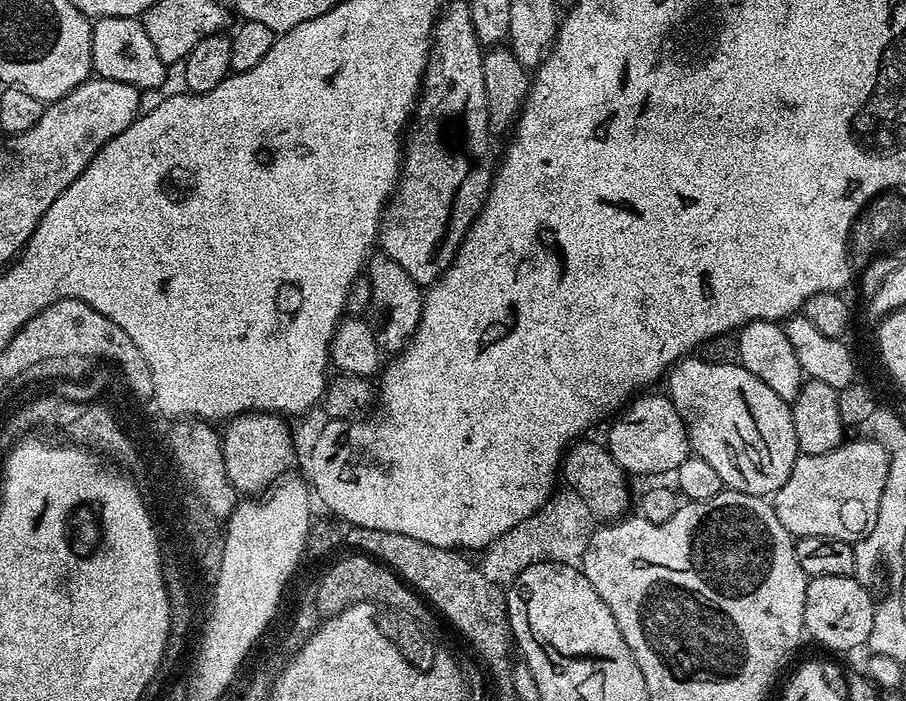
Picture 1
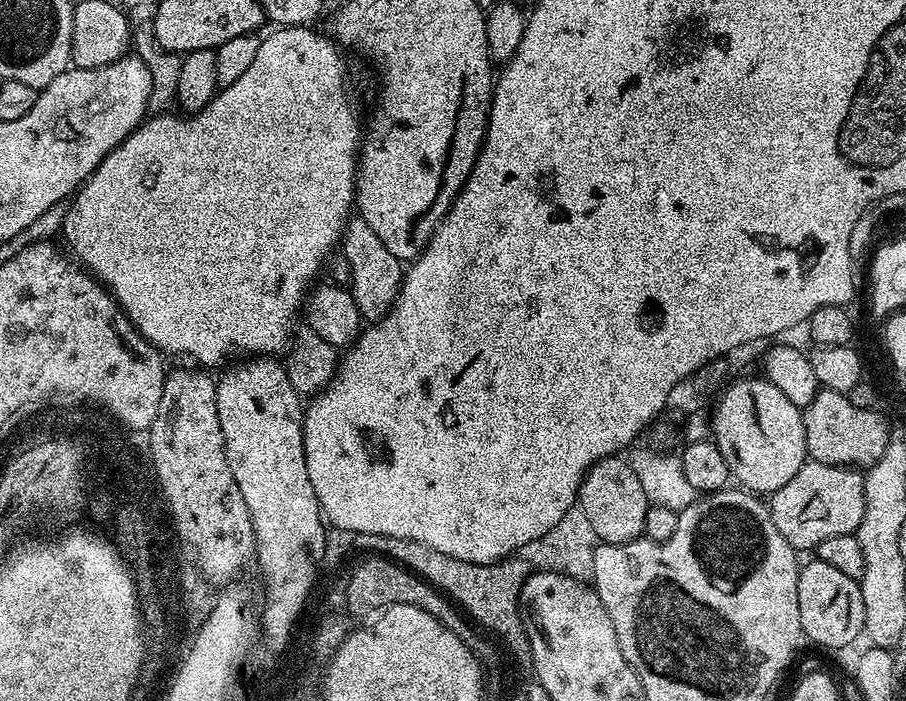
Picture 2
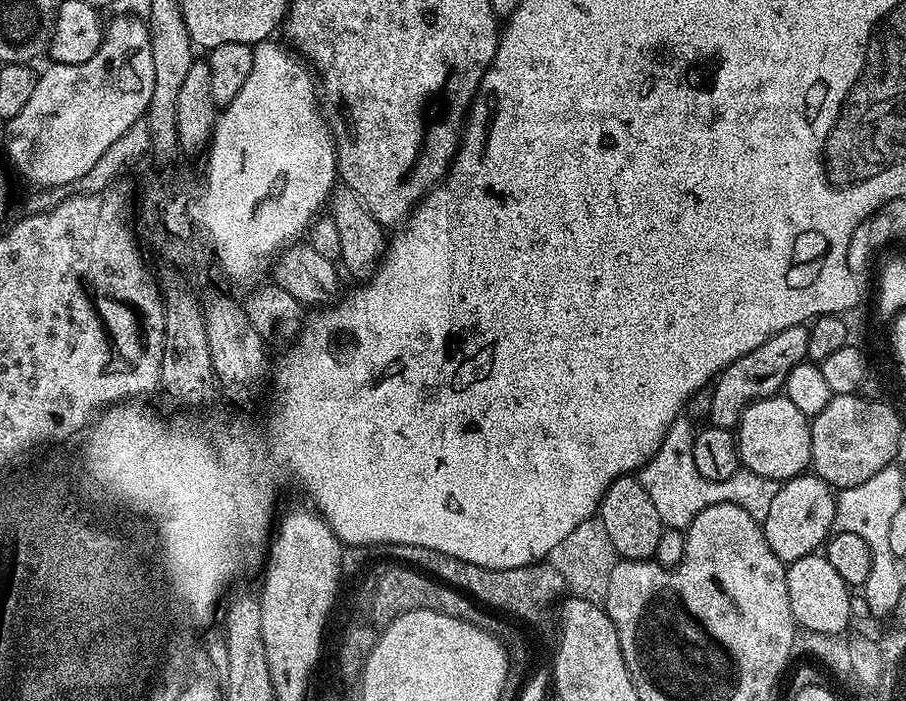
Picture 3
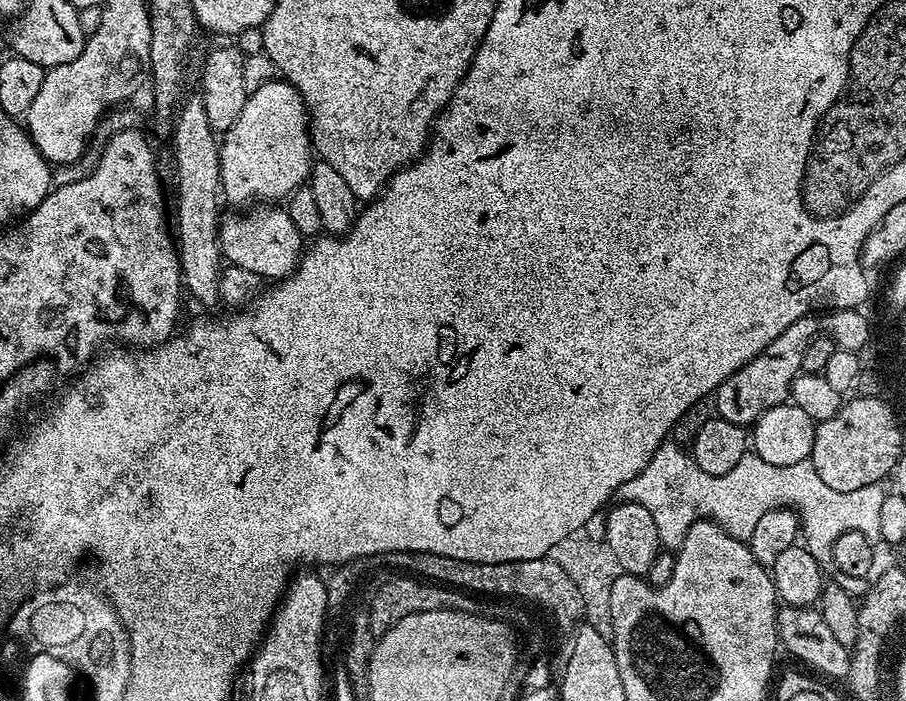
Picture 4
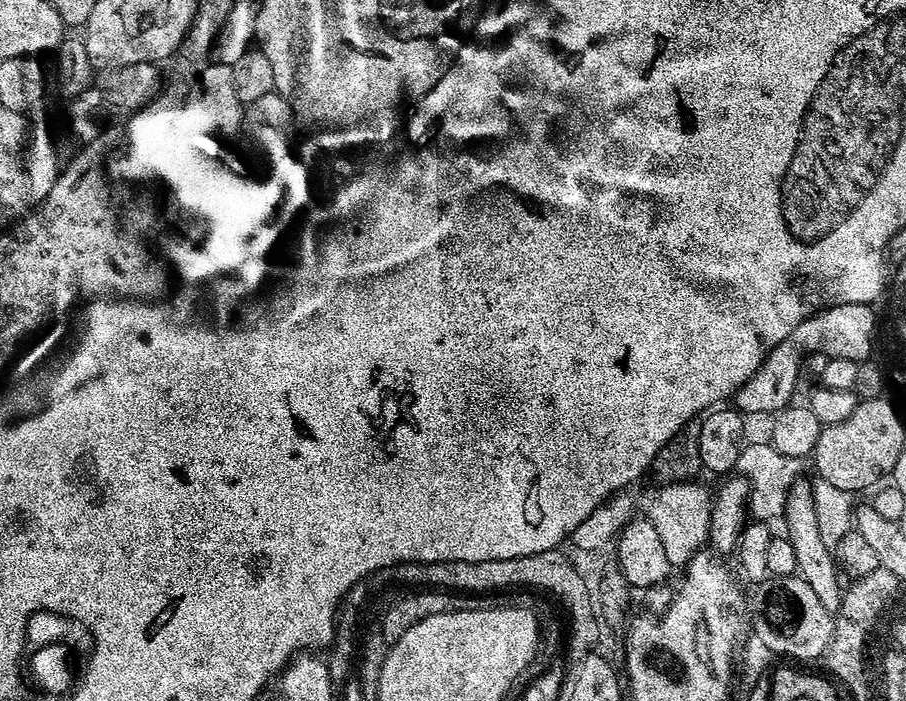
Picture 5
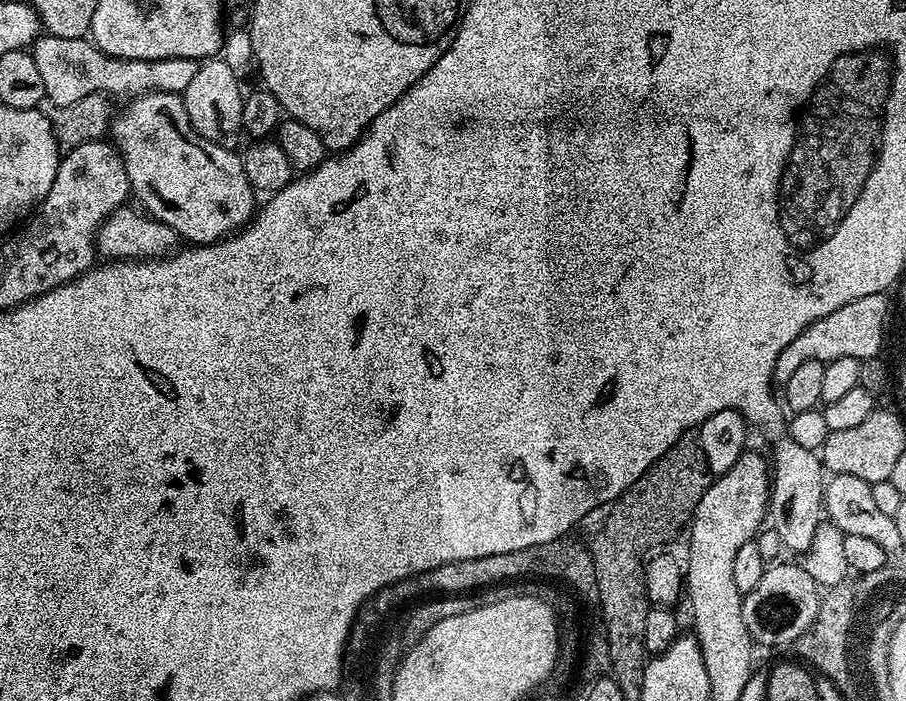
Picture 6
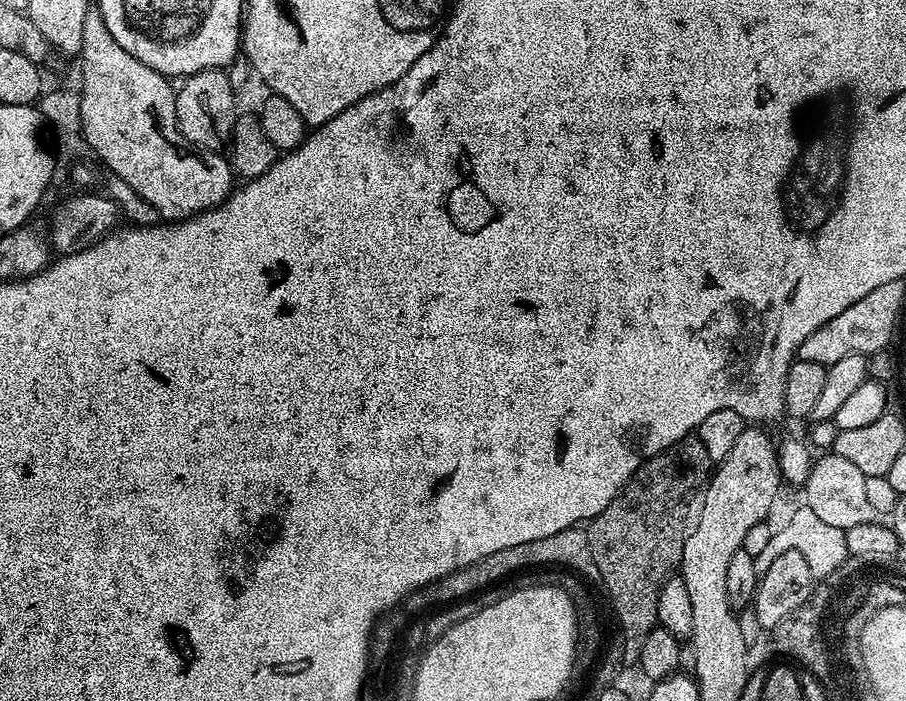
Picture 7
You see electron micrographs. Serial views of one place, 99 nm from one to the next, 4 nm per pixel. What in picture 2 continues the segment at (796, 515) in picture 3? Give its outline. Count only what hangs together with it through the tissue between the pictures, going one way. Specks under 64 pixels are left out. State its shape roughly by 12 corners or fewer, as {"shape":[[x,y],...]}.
{"shape":[[809,459],[771,493],[782,538],[853,534],[864,472]]}

